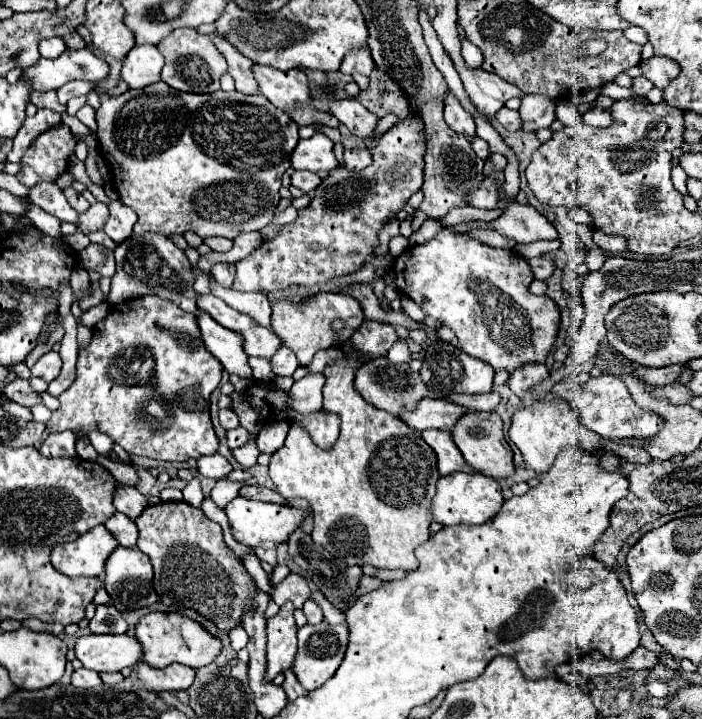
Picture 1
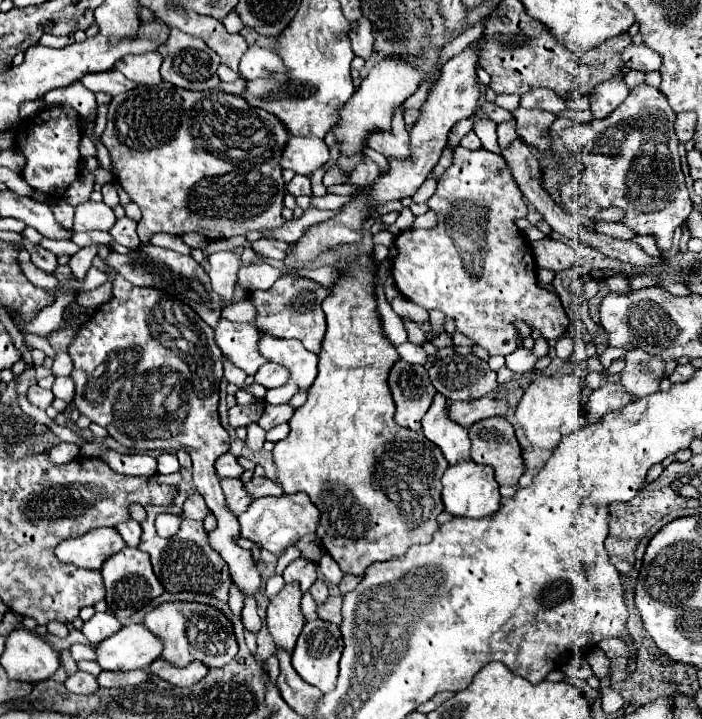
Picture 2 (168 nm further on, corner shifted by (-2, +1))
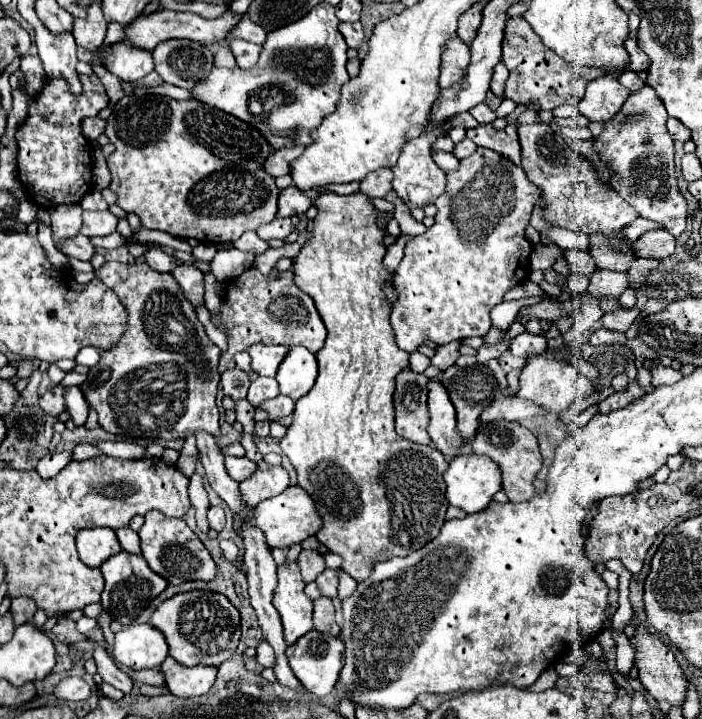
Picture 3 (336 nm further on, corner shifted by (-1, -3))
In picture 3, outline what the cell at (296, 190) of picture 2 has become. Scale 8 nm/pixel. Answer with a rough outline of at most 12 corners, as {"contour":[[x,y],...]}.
{"contour":[[295,186],[281,190],[277,218],[299,216],[311,208]]}

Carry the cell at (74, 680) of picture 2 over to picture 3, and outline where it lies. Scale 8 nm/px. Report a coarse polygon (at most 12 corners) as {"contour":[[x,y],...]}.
{"contour":[[83,678],[61,680],[53,694],[77,702],[93,694]]}

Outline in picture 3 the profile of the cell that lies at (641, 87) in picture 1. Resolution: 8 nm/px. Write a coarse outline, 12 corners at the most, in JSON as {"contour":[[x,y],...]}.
{"contour":[[625,70],[619,76],[625,88],[635,92],[643,88],[645,82],[639,80],[633,70]]}

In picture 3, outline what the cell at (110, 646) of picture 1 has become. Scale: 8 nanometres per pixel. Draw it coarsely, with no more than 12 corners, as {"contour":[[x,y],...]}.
{"contour":[[151,624],[115,634],[113,656],[131,670],[167,658],[165,636]]}

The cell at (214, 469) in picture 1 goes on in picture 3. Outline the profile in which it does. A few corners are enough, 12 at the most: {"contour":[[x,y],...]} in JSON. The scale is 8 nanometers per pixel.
{"contour":[[225,456],[227,474],[241,482],[255,474],[247,456]]}

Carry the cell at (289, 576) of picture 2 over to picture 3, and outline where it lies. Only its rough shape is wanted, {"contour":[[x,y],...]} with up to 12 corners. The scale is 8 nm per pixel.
{"contour":[[303,550],[297,562],[305,582],[325,570],[317,550]]}

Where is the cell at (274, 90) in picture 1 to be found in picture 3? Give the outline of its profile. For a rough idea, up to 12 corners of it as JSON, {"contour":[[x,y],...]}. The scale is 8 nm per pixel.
{"contour":[[231,38],[233,52],[239,68],[257,64],[259,44]]}

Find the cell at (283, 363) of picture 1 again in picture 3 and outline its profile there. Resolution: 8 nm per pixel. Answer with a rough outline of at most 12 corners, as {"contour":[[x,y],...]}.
{"contour":[[259,376],[251,382],[247,400],[257,408],[279,394],[275,378]]}

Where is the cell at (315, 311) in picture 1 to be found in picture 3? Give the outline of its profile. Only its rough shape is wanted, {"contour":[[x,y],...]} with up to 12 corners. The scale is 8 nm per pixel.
{"contour":[[293,272],[223,284],[219,372],[251,344],[319,352],[325,324]]}

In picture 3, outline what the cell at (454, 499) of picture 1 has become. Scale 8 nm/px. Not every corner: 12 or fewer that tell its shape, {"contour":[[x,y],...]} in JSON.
{"contour":[[459,454],[445,472],[449,504],[475,514],[501,490],[487,456]]}

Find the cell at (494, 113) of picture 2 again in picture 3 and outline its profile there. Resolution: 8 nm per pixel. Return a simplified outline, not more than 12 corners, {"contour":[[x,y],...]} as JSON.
{"contour":[[477,104],[469,114],[481,122],[489,124],[497,116],[487,104]]}

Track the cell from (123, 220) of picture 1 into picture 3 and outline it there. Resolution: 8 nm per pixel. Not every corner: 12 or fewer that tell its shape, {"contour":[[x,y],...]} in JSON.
{"contour":[[147,250],[145,260],[157,272],[173,272],[175,258]]}

